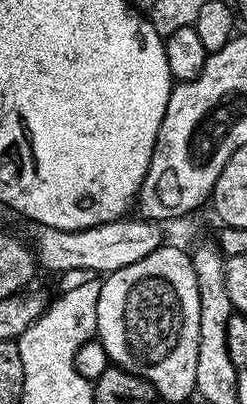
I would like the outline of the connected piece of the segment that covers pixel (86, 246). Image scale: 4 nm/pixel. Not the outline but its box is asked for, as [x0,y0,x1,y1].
[30,217,164,273]

